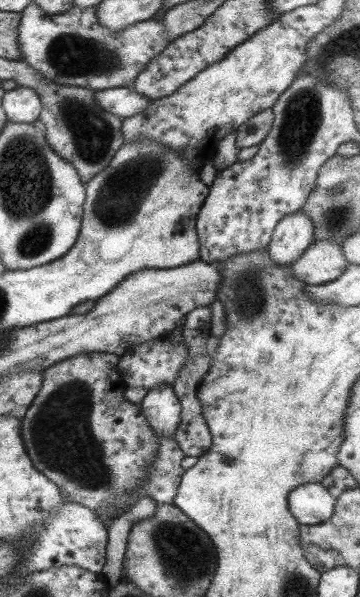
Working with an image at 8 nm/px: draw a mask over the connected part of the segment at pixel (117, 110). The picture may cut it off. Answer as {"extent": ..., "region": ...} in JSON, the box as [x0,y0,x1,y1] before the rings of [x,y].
{"extent":[95,87,152,120],"region":[[[108,87],[95,91],[95,99],[95,103],[102,107],[102,110],[120,120],[134,117],[134,114],[142,112],[152,101],[147,96],[126,87]]]}

